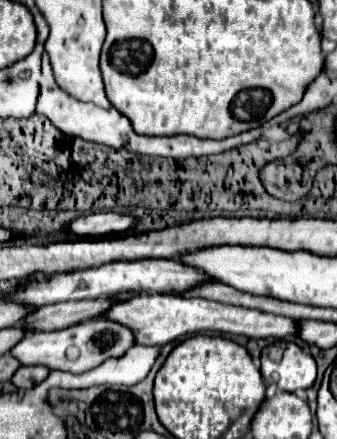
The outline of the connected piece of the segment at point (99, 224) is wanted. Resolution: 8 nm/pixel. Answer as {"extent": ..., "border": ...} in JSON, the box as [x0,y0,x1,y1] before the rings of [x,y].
{"extent":[68,211,134,237],"border":[[[112,211],[84,215],[84,217],[78,217],[68,223],[68,229],[78,237],[102,237],[102,235],[110,235],[110,233],[124,233],[130,227],[134,227],[132,217],[112,213]]]}

